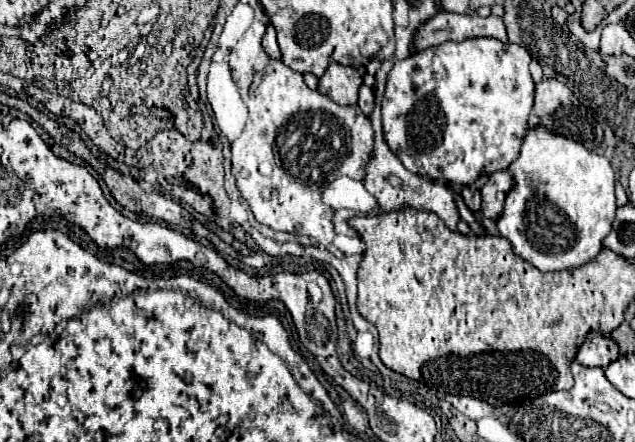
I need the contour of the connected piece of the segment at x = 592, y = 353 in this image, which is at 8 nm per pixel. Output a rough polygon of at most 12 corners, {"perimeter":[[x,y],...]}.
{"perimeter":[[589,333],[575,361],[605,369],[619,349],[611,337]]}

